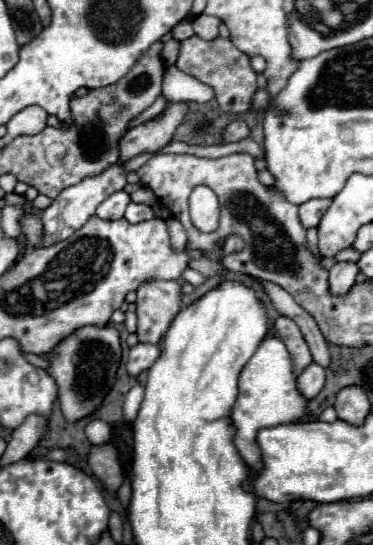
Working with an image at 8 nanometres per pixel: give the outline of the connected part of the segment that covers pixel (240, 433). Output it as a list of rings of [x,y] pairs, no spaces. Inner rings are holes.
[[[265,338],[239,374],[239,396],[237,396],[237,402],[233,404],[231,414],[229,414],[231,424],[235,428],[233,444],[239,452],[239,456],[251,468],[259,468],[261,454],[255,444],[257,430],[295,422],[305,414],[305,408],[307,408],[307,400],[297,392],[295,374],[291,368],[291,358],[289,358],[289,352],[287,352],[283,340]]]

